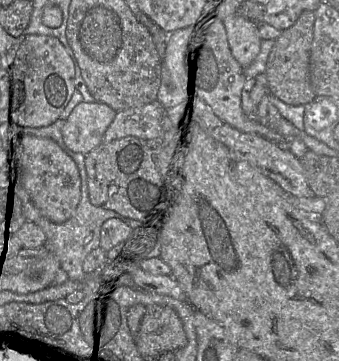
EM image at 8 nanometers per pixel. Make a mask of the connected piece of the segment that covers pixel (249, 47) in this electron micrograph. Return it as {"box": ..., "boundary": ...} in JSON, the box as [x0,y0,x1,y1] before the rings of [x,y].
{"box":[222,16,260,70],"boundary":[[[229,16],[222,21],[232,55],[244,70],[260,53],[259,25],[244,16]]]}

